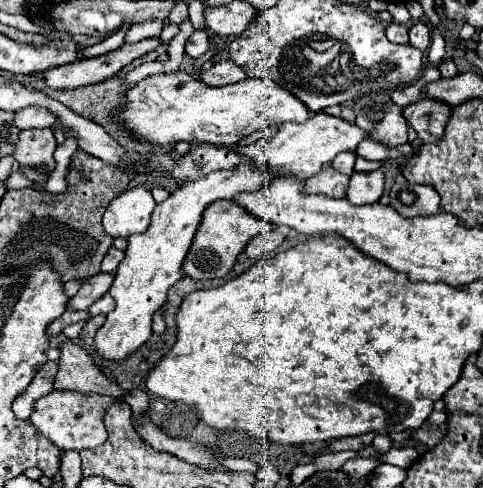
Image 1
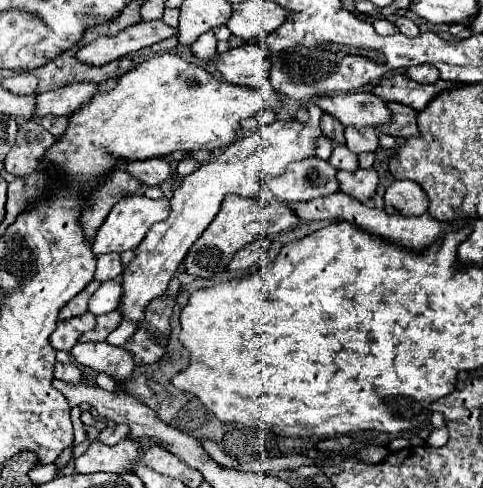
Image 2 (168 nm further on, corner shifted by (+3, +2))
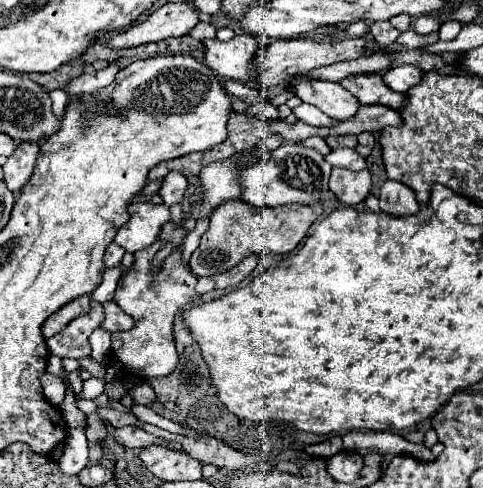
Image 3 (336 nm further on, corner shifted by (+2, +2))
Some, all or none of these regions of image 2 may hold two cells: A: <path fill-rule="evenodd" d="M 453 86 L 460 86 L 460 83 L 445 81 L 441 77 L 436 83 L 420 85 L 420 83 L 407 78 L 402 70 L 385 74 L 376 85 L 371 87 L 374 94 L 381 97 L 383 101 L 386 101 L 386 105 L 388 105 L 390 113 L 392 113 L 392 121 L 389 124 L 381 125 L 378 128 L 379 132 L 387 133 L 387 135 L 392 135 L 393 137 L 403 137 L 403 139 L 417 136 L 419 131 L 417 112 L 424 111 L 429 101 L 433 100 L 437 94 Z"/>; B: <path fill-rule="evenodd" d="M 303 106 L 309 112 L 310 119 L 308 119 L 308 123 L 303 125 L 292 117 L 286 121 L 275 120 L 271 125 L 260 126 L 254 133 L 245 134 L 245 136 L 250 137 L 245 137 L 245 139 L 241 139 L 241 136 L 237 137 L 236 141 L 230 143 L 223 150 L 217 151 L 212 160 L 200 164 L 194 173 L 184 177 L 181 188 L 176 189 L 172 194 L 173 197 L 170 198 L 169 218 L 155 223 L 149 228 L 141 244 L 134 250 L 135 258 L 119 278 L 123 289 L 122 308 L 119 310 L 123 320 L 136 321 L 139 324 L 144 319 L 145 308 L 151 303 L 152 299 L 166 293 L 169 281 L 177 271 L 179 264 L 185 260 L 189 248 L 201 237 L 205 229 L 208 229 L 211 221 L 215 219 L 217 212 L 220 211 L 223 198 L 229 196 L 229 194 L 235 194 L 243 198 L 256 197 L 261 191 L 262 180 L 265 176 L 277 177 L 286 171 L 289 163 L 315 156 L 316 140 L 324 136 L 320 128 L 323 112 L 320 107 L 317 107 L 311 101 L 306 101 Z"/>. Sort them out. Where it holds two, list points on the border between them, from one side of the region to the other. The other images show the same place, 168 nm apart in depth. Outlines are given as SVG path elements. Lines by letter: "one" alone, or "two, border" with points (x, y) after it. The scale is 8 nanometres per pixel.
A: two, border (386, 102), (400, 102), (417, 111)
B: one

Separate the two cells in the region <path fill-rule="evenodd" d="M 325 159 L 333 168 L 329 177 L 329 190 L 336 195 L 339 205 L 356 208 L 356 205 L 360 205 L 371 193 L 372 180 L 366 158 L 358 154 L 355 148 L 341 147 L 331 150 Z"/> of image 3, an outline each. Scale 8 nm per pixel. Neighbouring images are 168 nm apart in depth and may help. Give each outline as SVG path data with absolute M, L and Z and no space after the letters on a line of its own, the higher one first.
M341 147L331 150L325 159L332 168L341 167L355 172L367 169L366 158L358 154L355 148Z
M341 167L331 169L329 190L336 195L339 205L356 208L369 196L371 188L371 173L368 168L356 172Z

